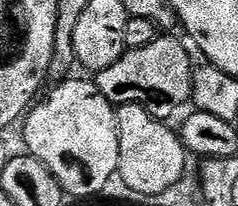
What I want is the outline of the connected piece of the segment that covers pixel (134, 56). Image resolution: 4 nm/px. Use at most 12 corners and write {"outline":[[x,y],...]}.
{"outline":[[171,34],[97,74],[116,106],[166,121],[191,100],[193,63]]}

